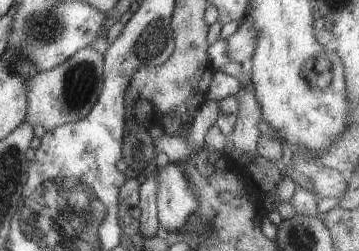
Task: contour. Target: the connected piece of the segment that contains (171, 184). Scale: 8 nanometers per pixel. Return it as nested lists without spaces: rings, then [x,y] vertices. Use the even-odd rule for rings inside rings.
[[[168,162],[163,168],[157,170],[157,193],[155,205],[157,208],[156,218],[160,234],[167,235],[177,232],[187,221],[187,217],[197,209],[197,198],[191,189],[185,174],[176,163]]]

